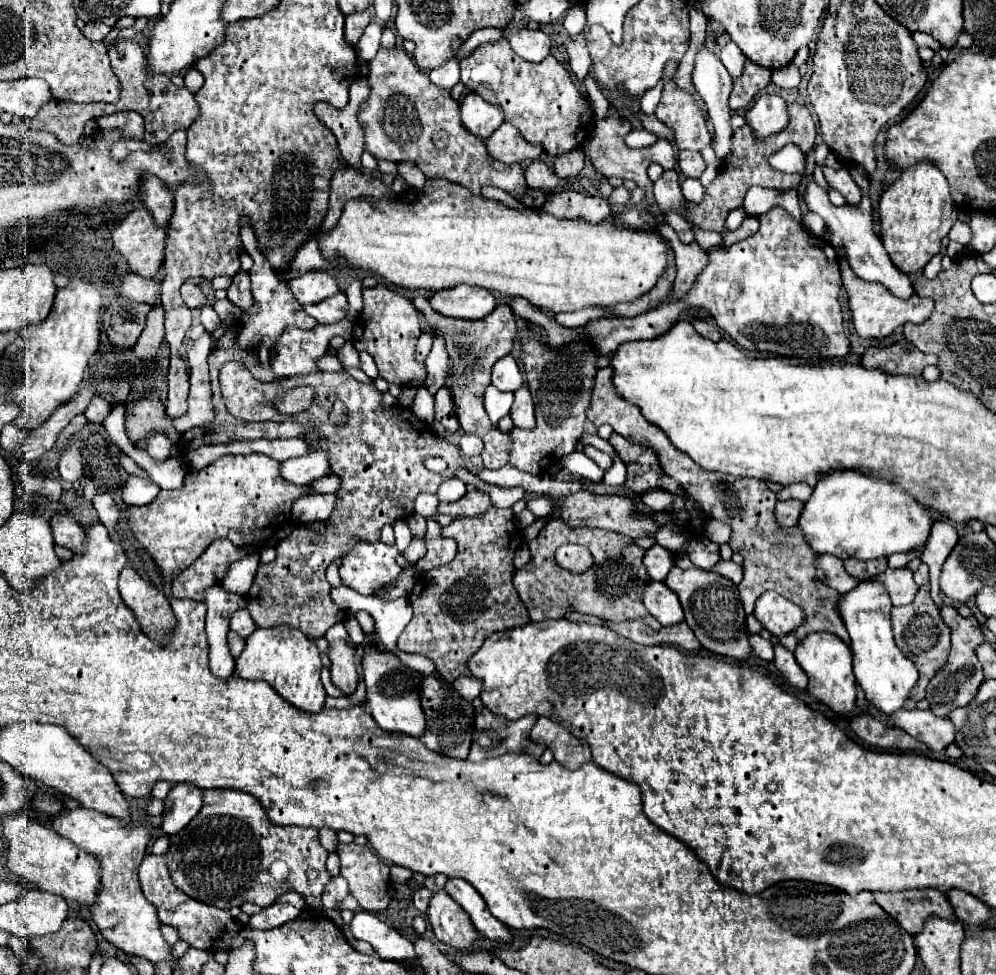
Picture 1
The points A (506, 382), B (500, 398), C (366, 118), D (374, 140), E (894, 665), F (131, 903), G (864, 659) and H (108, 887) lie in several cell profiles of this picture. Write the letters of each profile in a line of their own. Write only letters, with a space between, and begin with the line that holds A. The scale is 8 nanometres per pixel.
A
B
C D
E G
F H

